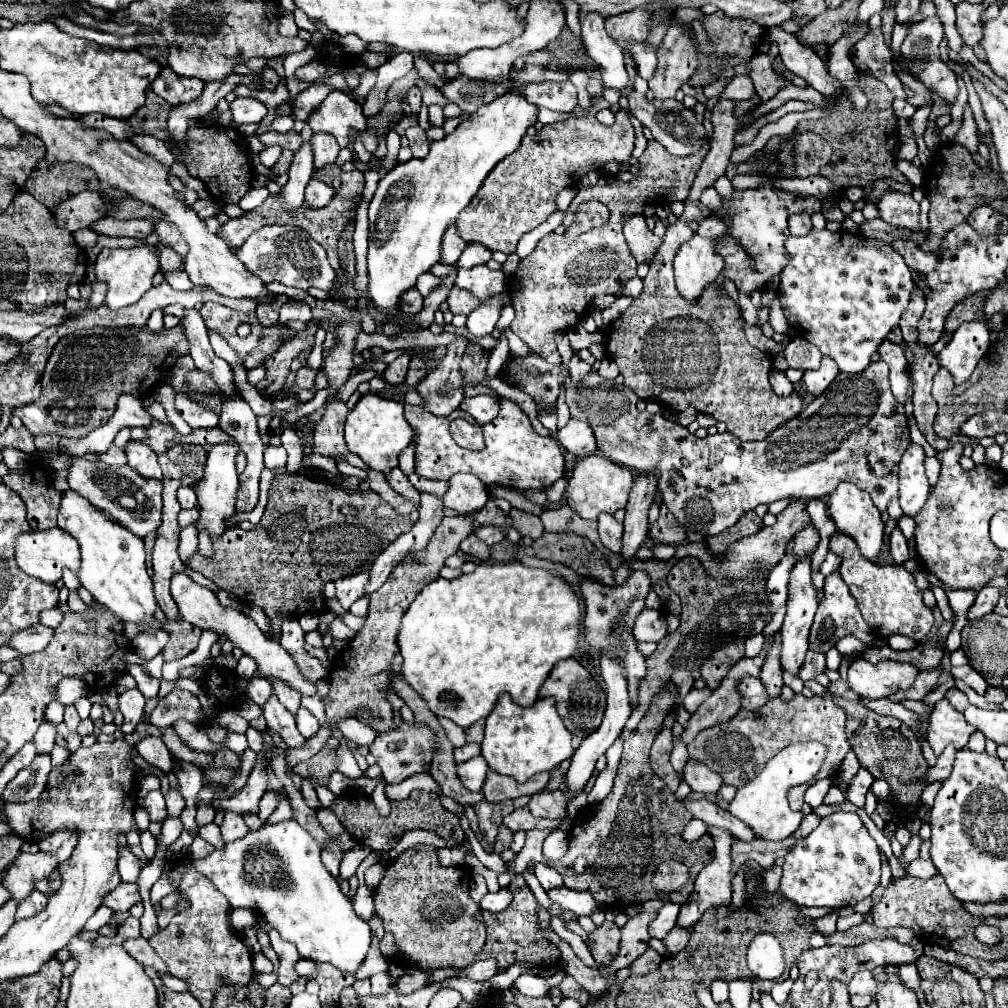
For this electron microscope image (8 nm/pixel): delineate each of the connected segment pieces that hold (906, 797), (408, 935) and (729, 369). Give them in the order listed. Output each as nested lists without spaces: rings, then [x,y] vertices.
[[[844,680],[830,682],[828,692],[832,694],[834,704],[838,704],[848,716],[846,734],[848,734],[848,742],[852,744],[852,750],[856,752],[860,764],[864,768],[868,768],[874,778],[886,780],[890,784],[890,788],[898,794],[898,798],[896,798],[898,806],[902,808],[902,812],[906,816],[910,816],[916,810],[920,792],[924,790],[924,786],[916,784],[914,778],[920,778],[922,772],[926,772],[926,768],[928,768],[928,762],[922,756],[918,738],[914,736],[912,728],[908,728],[904,722],[900,722],[894,716],[880,716],[880,714],[864,708],[860,704],[858,696],[854,694],[854,690],[850,690],[850,686]]]
[[[422,846],[418,850],[404,850],[398,858],[394,858],[382,882],[374,890],[376,916],[384,920],[386,932],[392,932],[396,938],[398,952],[404,956],[414,956],[416,964],[426,968],[462,968],[476,962],[478,952],[486,942],[486,928],[482,920],[480,906],[470,898],[472,876],[468,868],[446,868],[438,862],[432,846]]]
[[[720,98],[712,108],[712,126],[714,134],[710,140],[710,152],[706,154],[702,168],[694,180],[688,200],[684,202],[684,214],[674,226],[668,226],[662,246],[658,248],[650,272],[644,278],[644,290],[622,316],[612,322],[606,342],[606,354],[618,364],[624,384],[642,400],[656,400],[668,406],[672,412],[682,412],[688,406],[698,408],[704,414],[714,416],[716,420],[728,426],[728,432],[740,440],[766,440],[766,436],[778,426],[786,424],[798,416],[802,402],[798,394],[790,398],[780,398],[772,392],[768,374],[772,370],[772,356],[750,346],[742,322],[738,320],[740,310],[724,294],[726,306],[732,310],[732,316],[718,316],[714,312],[716,286],[712,284],[708,292],[696,302],[688,304],[682,300],[674,284],[672,260],[678,248],[692,238],[688,222],[700,222],[698,198],[706,186],[712,186],[726,170],[730,154],[734,150],[734,134],[738,132],[738,118],[734,114],[734,100]]]

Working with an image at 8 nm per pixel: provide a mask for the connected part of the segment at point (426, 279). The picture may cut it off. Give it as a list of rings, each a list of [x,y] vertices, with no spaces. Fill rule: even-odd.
[[[422,274],[420,278],[418,278],[418,282],[416,282],[416,290],[426,298],[434,288],[438,288],[440,286],[440,278],[436,278],[436,276],[432,276],[432,274]]]

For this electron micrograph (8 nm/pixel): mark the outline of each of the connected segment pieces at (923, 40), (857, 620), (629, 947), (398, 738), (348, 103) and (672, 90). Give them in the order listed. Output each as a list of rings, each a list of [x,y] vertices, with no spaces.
[[[932,16],[932,18],[926,18],[924,22],[918,22],[918,24],[910,24],[908,26],[908,36],[906,40],[902,42],[902,58],[906,60],[908,64],[908,72],[912,76],[916,76],[928,90],[936,92],[948,106],[952,106],[956,102],[956,94],[958,94],[958,84],[956,84],[956,74],[954,70],[950,70],[946,66],[946,62],[942,60],[940,56],[940,42],[944,38],[944,32],[942,32],[942,22],[938,20],[938,16]]]
[[[836,570],[832,576],[826,576],[824,582],[824,600],[818,606],[812,630],[810,630],[810,648],[814,648],[816,652],[828,652],[830,648],[834,648],[834,644],[844,638],[844,636],[856,636],[866,644],[874,642],[874,634],[870,632],[870,626],[864,622],[864,618],[860,616],[860,610],[856,606],[854,596],[848,592],[846,582],[842,580],[840,572]]]
[[[642,912],[626,922],[622,928],[622,948],[620,954],[612,960],[610,966],[600,966],[604,972],[614,974],[620,968],[630,966],[638,956],[642,956],[648,950],[648,924],[656,918],[656,912]]]
[[[406,724],[396,726],[390,732],[380,732],[378,738],[370,746],[370,754],[376,758],[376,764],[382,768],[382,778],[386,784],[398,784],[412,774],[424,772],[434,756],[434,732],[422,724]]]
[[[332,92],[318,106],[316,112],[310,114],[308,124],[314,132],[332,134],[340,148],[346,148],[350,142],[350,130],[366,130],[366,116],[362,114],[362,106],[354,102],[344,92]]]
[[[672,26],[658,46],[658,64],[652,76],[650,90],[654,98],[674,98],[682,84],[690,80],[698,64],[698,54],[682,26]]]

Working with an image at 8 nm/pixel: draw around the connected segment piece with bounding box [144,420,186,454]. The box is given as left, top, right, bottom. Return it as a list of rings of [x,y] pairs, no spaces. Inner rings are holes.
[[[152,422],[150,424],[150,428],[146,428],[146,444],[156,452],[156,454],[162,454],[162,452],[166,452],[166,448],[170,448],[170,446],[174,446],[176,442],[184,442],[186,438],[182,438],[180,440],[180,434],[170,426],[170,424],[160,424],[160,422]]]

